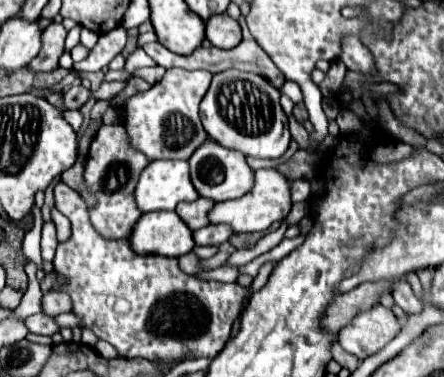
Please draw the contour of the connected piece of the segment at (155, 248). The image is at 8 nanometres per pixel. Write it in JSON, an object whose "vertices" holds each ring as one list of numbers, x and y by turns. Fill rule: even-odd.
{"vertices":[[153,211,141,215,129,241,139,255,181,257,195,247,193,231,175,211]]}

